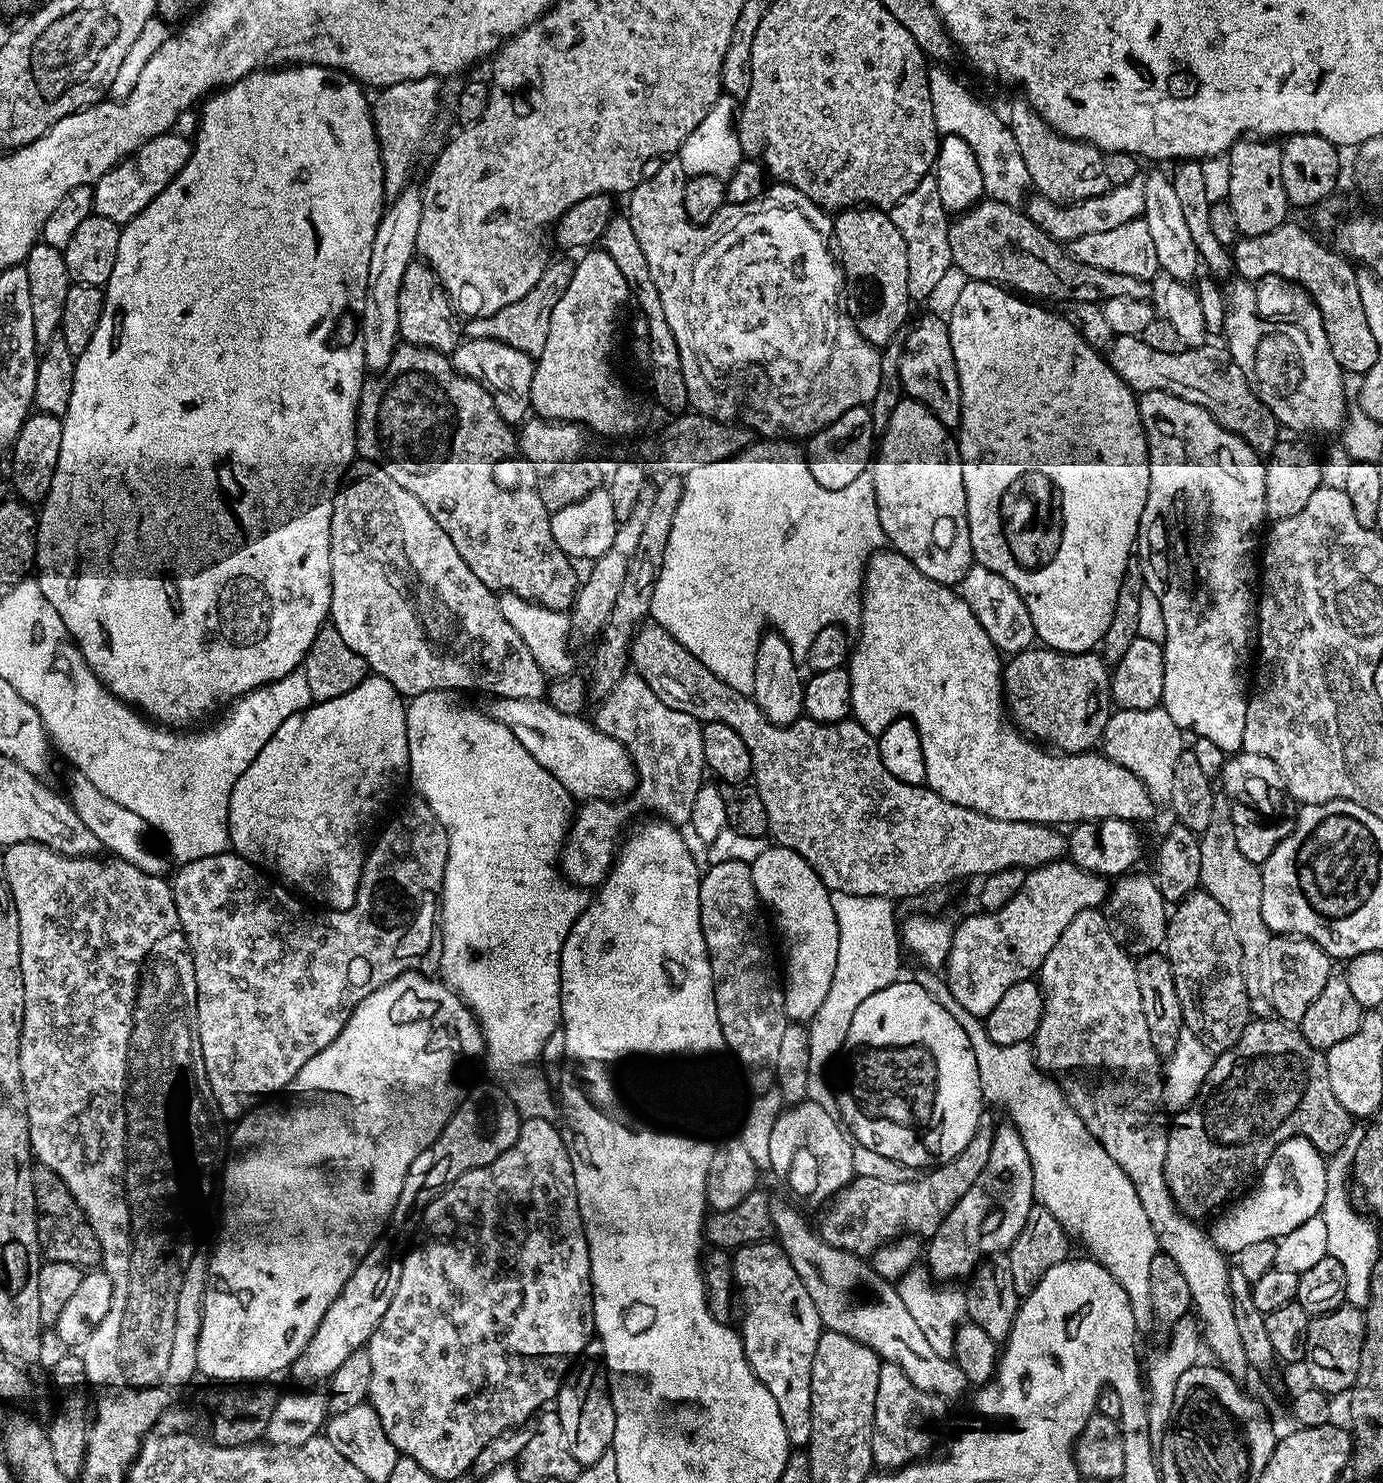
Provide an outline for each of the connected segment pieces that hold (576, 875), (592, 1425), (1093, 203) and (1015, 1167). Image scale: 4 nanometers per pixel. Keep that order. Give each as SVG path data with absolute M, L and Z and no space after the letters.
M589 800L575 809L558 857L558 867L569 884L592 890L603 881L618 852L616 835L624 824L624 806L610 800Z
M579 1364L564 1377L560 1395L554 1401L554 1414L562 1422L562 1434L566 1434L570 1454L574 1454L574 1458L578 1458L583 1466L598 1462L598 1458L602 1458L602 1454L611 1449L616 1415L612 1405L610 1381L601 1365Z
M1137 174L1130 182L1111 185L1108 191L1073 204L1055 204L1042 195L1032 194L1027 197L1026 211L1047 236L1071 242L1085 234L1102 234L1102 230L1114 230L1117 226L1126 226L1126 222L1141 219L1144 215L1143 184L1144 176Z
M1007 1127L1008 1128L998 1129L996 1132L996 1137L990 1141L989 1161L986 1162L985 1168L982 1170L980 1177L978 1177L976 1181L976 1188L970 1188L970 1190L966 1192L965 1196L961 1198L961 1200L955 1205L953 1205L953 1207L948 1212L951 1214L952 1220L942 1220L940 1223L940 1229L935 1234L933 1234L931 1239L927 1241L926 1256L928 1252L928 1261L926 1261L926 1267L937 1281L956 1282L956 1279L958 1279L959 1276L964 1276L963 1278L971 1277L973 1275L974 1269L981 1263L981 1261L983 1261L985 1258L991 1257L988 1256L991 1254L991 1252L1001 1251L1001 1253L1003 1253L1005 1250L1008 1250L1011 1244L1019 1238L1021 1232L1023 1232L1028 1225L1028 1216L1034 1209L1034 1197L1032 1195L1032 1163L1030 1162L1030 1154L1026 1154L1026 1146L1022 1142L1022 1138L1018 1135L1018 1133L1016 1133L1015 1127Z

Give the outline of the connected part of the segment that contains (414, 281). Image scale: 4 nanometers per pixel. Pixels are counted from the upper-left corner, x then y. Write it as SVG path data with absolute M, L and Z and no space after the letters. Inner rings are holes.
M413 262L406 266L402 282L398 294L399 337L405 343L416 347L433 348L436 352L445 354L452 353L460 336L452 318L454 310L448 296L437 286L435 272L423 262Z

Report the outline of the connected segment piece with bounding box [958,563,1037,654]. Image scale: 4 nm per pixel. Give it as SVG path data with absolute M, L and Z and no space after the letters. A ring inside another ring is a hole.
M973 563L967 574L960 579L958 595L966 602L966 606L970 606L970 610L974 610L974 618L982 622L982 630L986 630L990 642L994 642L1001 653L1024 652L1037 643L1034 622L1030 618L1030 610L1026 610L1026 602L1018 590L1014 590L1014 586L1002 578L1002 574L994 574L994 570Z

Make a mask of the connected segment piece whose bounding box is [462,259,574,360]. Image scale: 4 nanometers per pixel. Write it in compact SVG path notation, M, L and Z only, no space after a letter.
M553 259L529 294L508 306L504 306L502 310L498 310L497 314L467 319L464 322L464 328L462 326L463 335L467 339L488 338L500 341L526 353L534 360L539 359L542 350L545 349L546 337L549 334L549 313L557 305L566 288L570 286L573 267L571 259L569 261Z

